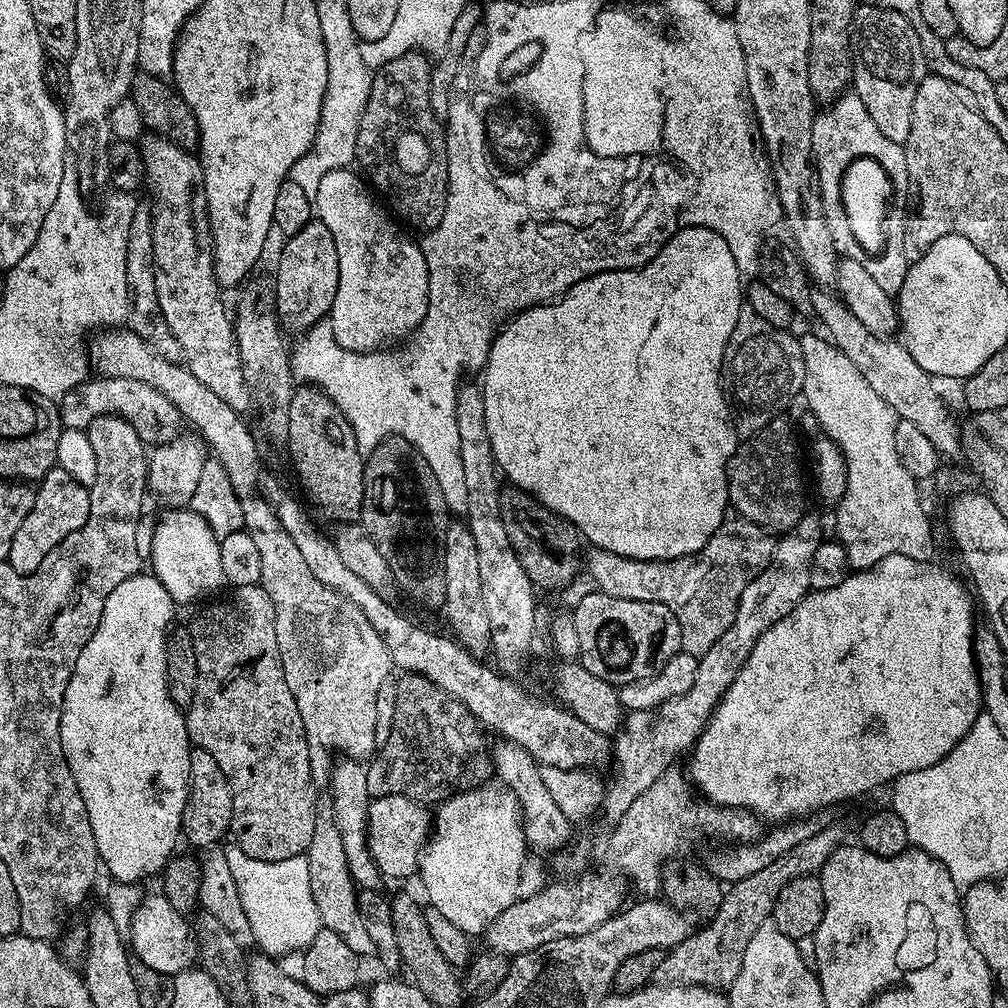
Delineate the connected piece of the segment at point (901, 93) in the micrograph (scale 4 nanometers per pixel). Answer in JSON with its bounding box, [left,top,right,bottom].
[852,7,929,144]

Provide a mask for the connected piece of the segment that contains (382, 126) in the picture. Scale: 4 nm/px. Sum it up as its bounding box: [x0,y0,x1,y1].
[355,51,447,234]

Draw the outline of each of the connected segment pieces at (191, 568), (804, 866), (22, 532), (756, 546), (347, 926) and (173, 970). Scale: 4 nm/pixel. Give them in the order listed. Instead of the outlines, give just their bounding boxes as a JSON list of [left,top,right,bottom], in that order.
[[150,507,225,605],[653,823,845,990],[6,466,90,574],[588,518,776,658],[306,818,375,958],[130,894,198,978]]

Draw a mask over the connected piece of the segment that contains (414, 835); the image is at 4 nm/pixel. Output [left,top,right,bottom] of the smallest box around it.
[368,796,430,880]

